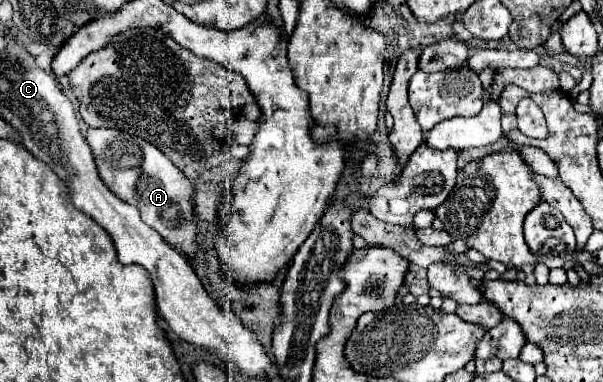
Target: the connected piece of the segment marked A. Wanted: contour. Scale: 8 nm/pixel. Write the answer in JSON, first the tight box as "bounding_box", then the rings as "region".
{"bounding_box":[86,129,198,257],"region":[[[88,129],[86,141],[90,143],[96,169],[104,185],[122,201],[136,205],[142,213],[142,221],[150,225],[160,237],[186,257],[194,257],[198,243],[198,225],[194,215],[194,185],[182,175],[182,171],[154,145],[140,137],[130,137],[118,129]]]}

